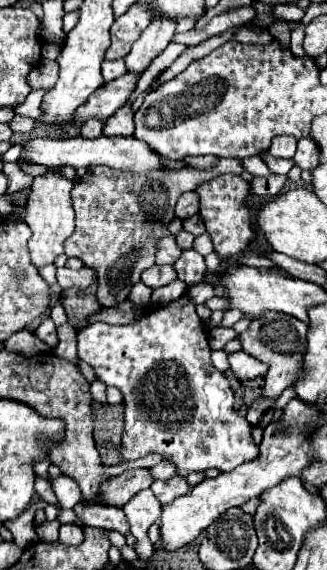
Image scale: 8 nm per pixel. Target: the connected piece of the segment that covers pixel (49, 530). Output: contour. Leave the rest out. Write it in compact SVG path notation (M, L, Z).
M44 521L44 523L36 525L34 529L36 529L36 533L38 533L40 541L50 543L52 539L58 539L58 527L60 527L60 523L58 523L58 521Z

